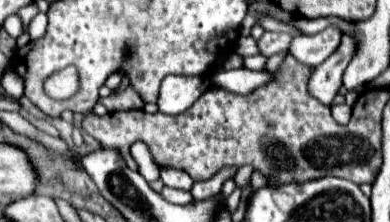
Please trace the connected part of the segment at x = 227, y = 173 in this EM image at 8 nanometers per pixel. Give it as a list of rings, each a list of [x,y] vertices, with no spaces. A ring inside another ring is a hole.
[[[222,169],[222,171],[218,171],[212,179],[208,179],[208,181],[200,181],[200,183],[194,183],[194,187],[192,187],[190,193],[192,193],[194,199],[214,197],[214,195],[220,193],[222,183],[224,183],[226,179],[230,179],[230,177],[234,177],[234,175],[236,175],[234,169]]]

